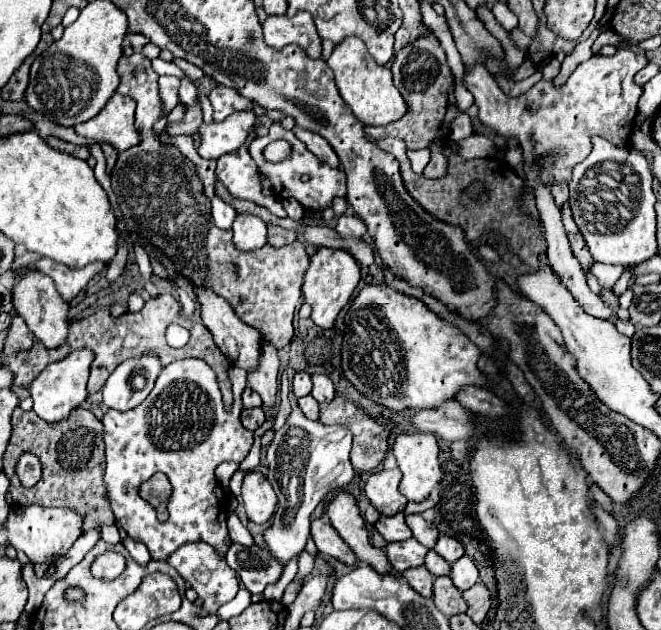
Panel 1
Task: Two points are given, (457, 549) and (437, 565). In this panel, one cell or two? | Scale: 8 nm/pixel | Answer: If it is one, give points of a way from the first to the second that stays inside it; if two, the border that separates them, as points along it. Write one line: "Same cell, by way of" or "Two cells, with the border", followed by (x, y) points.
Two cells, with the border (432, 549), (434, 550), (434, 552), (436, 552), (436, 554), (442, 556), (444, 560), (447, 560), (451, 565)

